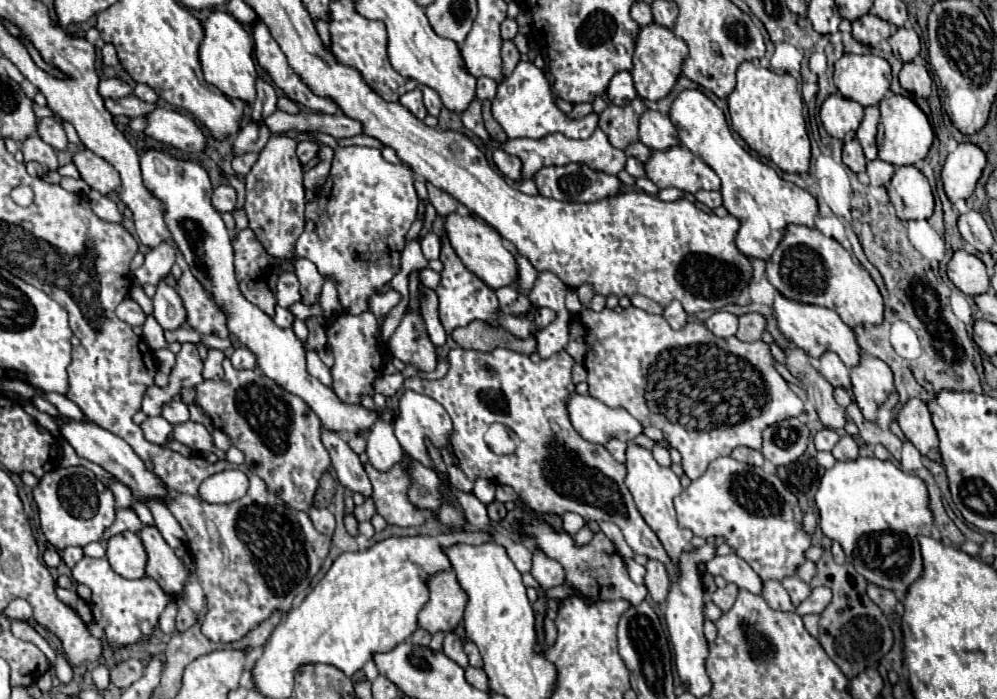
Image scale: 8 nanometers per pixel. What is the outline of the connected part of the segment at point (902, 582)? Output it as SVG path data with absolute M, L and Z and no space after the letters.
M859 457L857 461L847 463L837 461L835 467L827 469L821 477L815 503L819 507L823 533L843 547L847 561L855 567L855 571L863 575L869 583L893 591L903 603L905 595L909 593L909 587L923 575L923 557L917 537L931 535L935 527L925 481L917 475L903 473L893 461L879 461L875 457Z

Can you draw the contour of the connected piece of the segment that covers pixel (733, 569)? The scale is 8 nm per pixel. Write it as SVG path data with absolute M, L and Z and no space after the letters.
M737 555L713 557L711 561L707 561L707 571L711 575L725 577L729 583L735 583L741 589L747 589L755 595L761 595L763 579Z

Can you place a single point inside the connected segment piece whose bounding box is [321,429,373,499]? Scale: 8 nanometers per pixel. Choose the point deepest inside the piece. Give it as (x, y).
(349, 470)

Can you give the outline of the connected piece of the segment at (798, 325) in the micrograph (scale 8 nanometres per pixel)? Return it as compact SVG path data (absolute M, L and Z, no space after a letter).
M779 293L775 295L773 311L777 315L777 325L779 325L781 333L785 337L789 337L807 355L819 359L825 351L833 351L841 357L841 361L849 369L857 367L857 363L861 361L861 347L857 343L853 329L847 327L835 311L825 309L825 307L817 307L817 305L803 305L803 303L797 303L797 301L789 301L789 299L781 297Z

